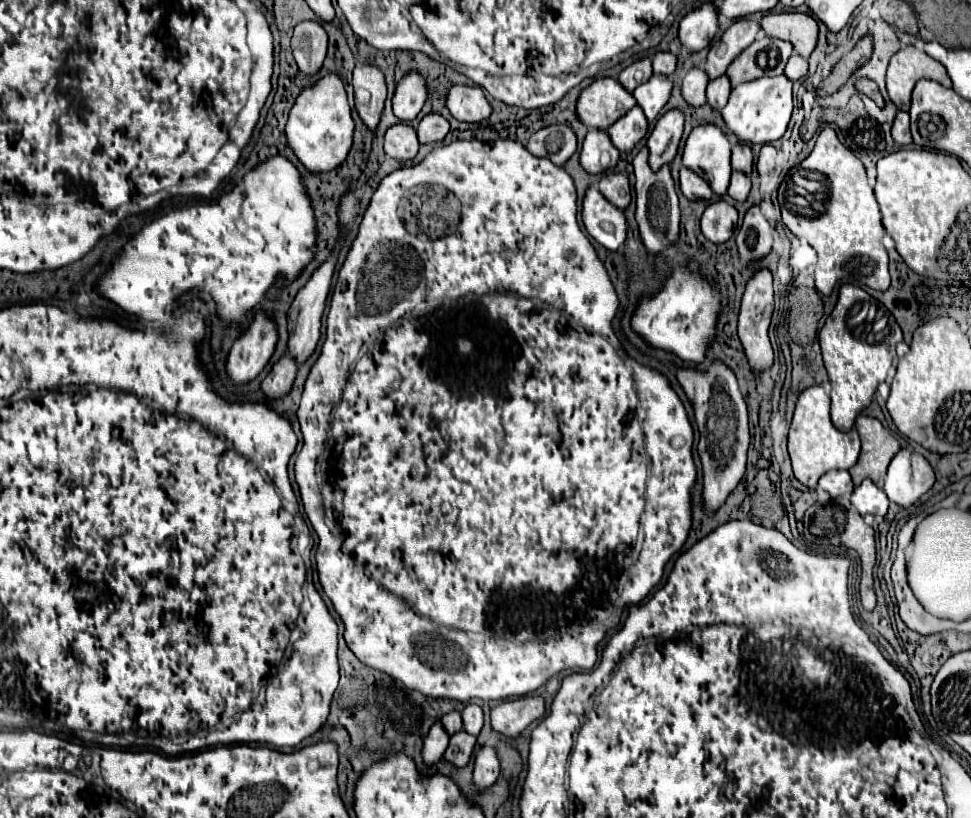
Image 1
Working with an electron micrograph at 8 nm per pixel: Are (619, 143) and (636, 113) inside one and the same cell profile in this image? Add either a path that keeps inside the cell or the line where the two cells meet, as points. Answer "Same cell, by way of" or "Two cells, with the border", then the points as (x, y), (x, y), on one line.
Same cell, by way of (628, 126)

